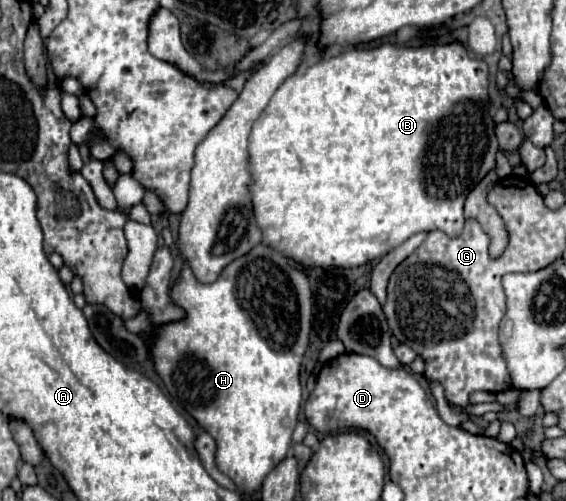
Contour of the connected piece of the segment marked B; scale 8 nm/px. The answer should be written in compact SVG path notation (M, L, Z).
M384 42L370 50L350 50L332 58L322 58L304 74L288 76L270 98L268 106L254 122L250 134L250 172L252 172L252 202L254 216L264 234L262 242L284 252L288 258L308 266L338 266L354 268L366 260L382 258L394 246L406 242L422 230L442 230L448 236L458 236L464 226L464 200L470 190L496 166L498 142L494 136L494 120L486 112L488 104L488 66L482 58L470 58L462 42L424 44L418 48L394 46Z

